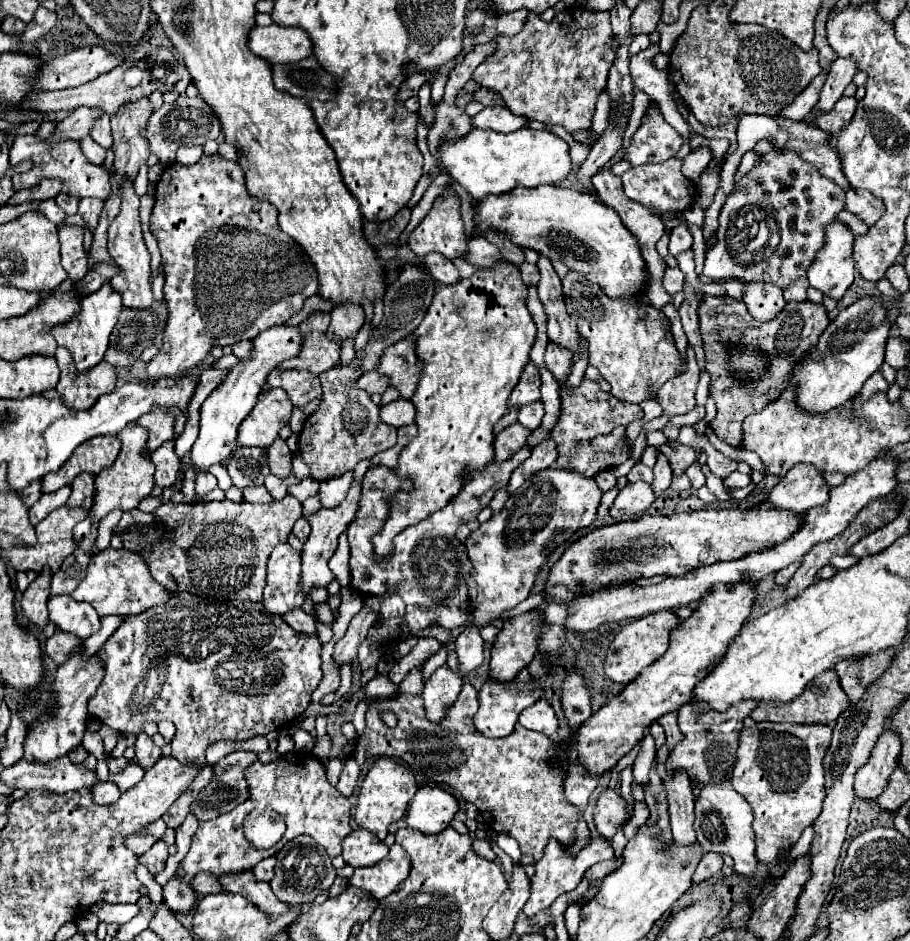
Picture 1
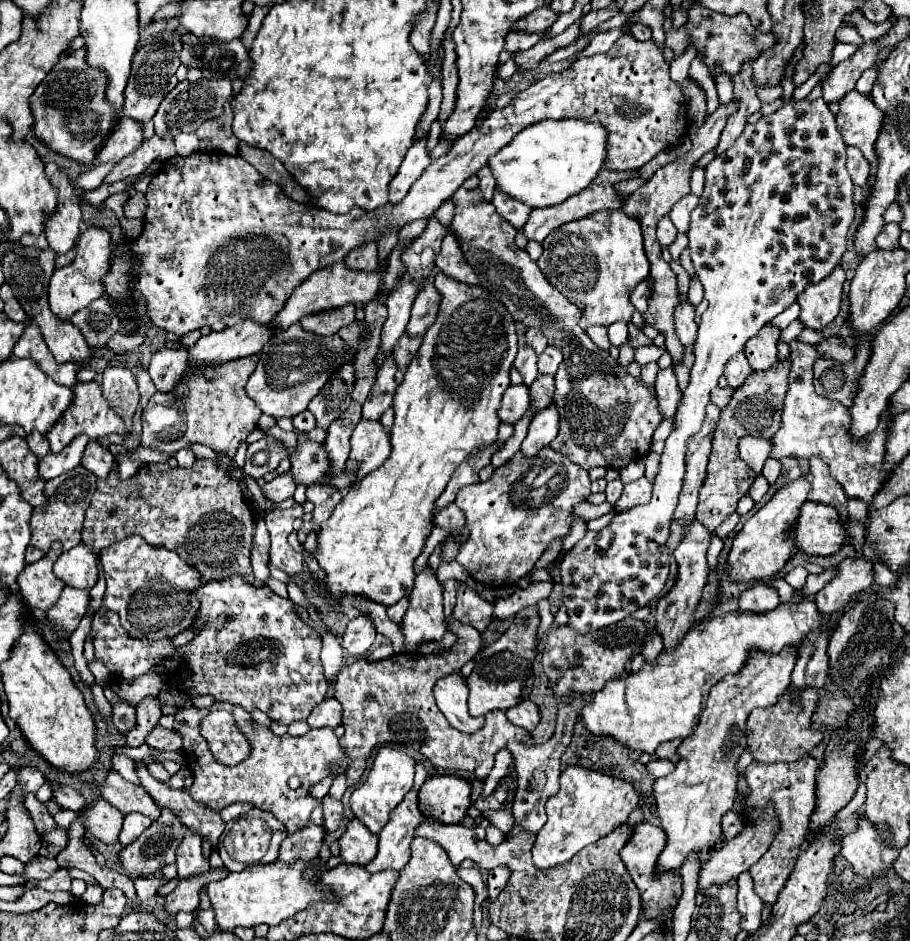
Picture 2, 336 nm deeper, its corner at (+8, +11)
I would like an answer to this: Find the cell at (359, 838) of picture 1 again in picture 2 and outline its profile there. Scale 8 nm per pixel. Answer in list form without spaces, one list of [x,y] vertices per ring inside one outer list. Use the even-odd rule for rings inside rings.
[[[351,819],[343,837],[339,839],[339,847],[343,863],[367,865],[377,855],[377,835],[369,833],[361,821]]]

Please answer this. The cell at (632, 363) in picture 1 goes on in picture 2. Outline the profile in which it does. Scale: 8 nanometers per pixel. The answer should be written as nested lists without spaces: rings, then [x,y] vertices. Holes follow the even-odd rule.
[[[599,211],[591,217],[571,221],[555,229],[543,241],[549,249],[547,281],[581,309],[579,325],[609,327],[615,321],[629,321],[635,307],[629,301],[633,289],[649,277],[649,261],[643,251],[641,225],[621,211]]]

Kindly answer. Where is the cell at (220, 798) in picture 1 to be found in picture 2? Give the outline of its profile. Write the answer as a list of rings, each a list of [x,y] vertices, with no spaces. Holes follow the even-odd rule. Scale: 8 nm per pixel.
[[[161,809],[161,817],[133,843],[125,845],[117,857],[129,875],[149,877],[169,863],[175,863],[175,851],[187,827],[169,809]]]

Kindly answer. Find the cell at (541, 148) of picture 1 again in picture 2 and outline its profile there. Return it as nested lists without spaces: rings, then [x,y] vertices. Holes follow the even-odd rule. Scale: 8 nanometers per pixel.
[[[579,119],[541,121],[523,129],[507,147],[491,157],[497,189],[529,207],[557,205],[593,183],[607,157],[607,131],[599,123]]]

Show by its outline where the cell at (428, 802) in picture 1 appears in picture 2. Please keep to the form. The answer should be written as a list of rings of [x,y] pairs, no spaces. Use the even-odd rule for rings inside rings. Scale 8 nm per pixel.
[[[457,775],[429,777],[419,789],[419,809],[443,823],[459,823],[471,805],[471,783]]]

